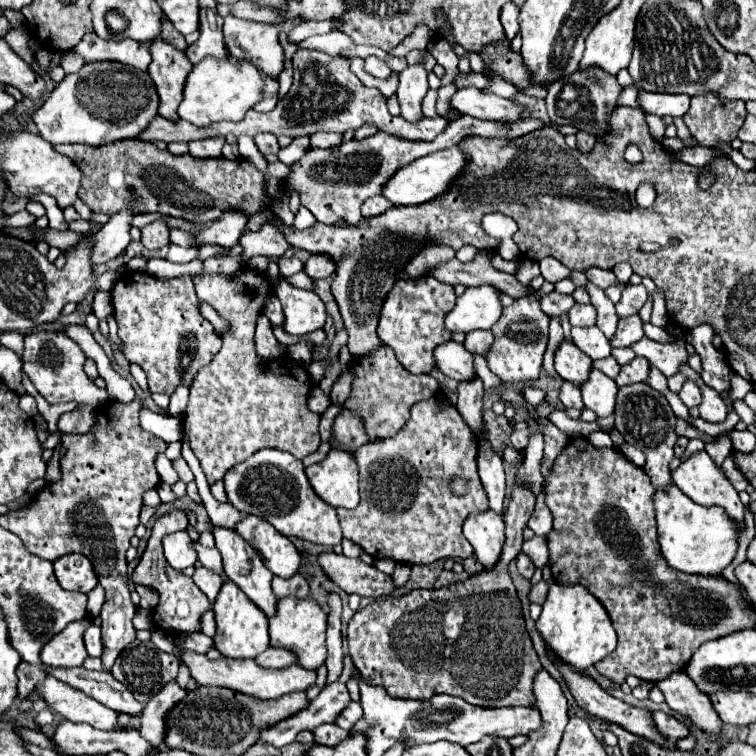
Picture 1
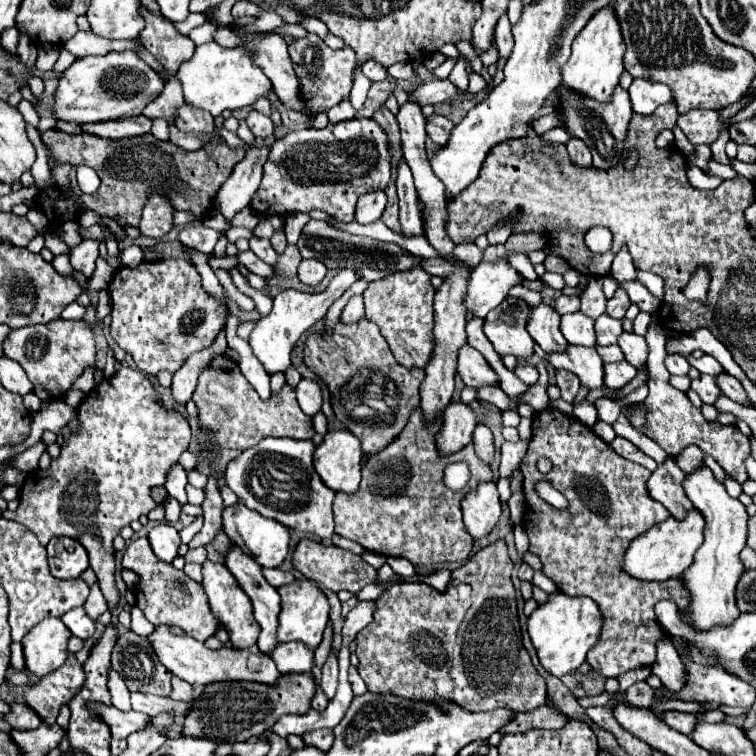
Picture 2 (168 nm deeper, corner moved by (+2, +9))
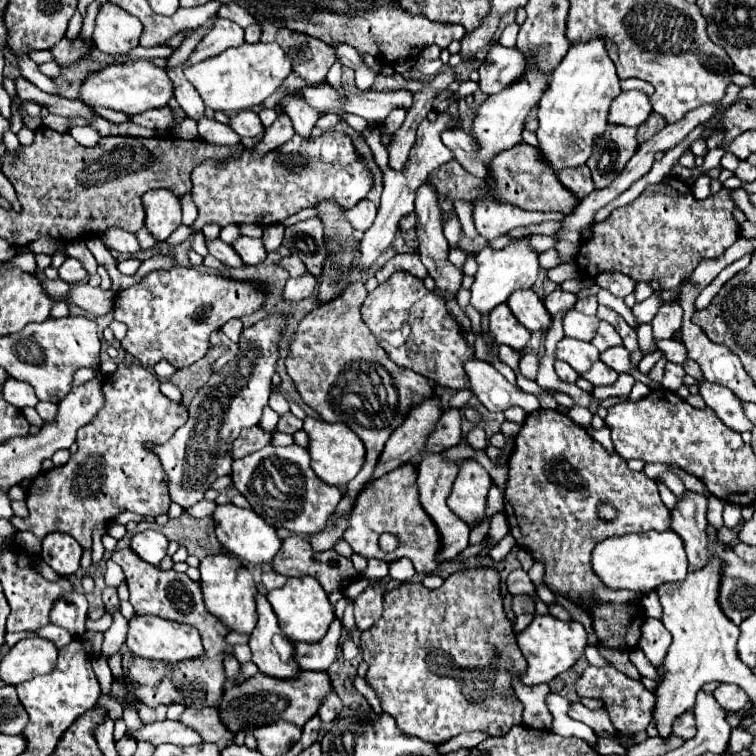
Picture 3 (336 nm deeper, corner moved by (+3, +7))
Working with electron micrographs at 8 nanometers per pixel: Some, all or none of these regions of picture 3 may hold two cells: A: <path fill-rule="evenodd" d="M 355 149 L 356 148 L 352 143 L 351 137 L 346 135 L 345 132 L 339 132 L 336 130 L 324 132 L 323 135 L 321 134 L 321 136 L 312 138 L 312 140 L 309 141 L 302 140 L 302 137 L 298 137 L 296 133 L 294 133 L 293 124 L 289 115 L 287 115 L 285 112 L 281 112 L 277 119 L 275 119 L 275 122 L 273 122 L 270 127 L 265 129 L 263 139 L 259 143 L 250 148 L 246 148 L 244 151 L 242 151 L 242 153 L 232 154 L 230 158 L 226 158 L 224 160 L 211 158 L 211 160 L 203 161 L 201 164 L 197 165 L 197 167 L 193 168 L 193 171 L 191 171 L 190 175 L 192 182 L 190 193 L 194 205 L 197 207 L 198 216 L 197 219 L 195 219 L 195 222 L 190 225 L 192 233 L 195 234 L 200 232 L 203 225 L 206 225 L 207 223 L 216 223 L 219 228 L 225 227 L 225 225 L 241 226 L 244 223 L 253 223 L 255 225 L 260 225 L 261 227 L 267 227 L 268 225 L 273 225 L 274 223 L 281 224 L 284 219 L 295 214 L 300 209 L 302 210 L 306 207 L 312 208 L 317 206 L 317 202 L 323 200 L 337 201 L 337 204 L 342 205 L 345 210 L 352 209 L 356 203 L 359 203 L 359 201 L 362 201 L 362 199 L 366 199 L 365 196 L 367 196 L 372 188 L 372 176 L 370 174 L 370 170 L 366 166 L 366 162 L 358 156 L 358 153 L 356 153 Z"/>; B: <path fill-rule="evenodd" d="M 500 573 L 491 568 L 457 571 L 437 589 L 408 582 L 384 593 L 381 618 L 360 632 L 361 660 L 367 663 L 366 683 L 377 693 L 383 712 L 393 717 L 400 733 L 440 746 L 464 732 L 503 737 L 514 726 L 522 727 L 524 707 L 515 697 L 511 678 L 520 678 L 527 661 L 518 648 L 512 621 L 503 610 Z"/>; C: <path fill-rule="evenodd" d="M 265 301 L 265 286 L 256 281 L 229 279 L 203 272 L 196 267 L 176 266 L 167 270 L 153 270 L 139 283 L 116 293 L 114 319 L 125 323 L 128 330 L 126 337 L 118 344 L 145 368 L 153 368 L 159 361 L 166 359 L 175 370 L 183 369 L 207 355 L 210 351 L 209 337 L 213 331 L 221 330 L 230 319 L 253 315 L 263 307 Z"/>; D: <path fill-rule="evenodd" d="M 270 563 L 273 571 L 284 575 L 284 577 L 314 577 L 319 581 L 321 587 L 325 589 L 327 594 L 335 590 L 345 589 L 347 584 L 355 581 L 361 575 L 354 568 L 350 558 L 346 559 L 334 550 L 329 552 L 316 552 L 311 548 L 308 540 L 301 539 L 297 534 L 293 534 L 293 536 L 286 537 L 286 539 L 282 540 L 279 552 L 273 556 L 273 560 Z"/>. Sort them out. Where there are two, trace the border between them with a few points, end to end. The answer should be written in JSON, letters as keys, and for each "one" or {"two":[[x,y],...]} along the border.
{"A":{"two":[[295,135],[293,134],[281,146],[268,152],[259,153],[251,147]]},"B":"one","C":"one","D":"one"}

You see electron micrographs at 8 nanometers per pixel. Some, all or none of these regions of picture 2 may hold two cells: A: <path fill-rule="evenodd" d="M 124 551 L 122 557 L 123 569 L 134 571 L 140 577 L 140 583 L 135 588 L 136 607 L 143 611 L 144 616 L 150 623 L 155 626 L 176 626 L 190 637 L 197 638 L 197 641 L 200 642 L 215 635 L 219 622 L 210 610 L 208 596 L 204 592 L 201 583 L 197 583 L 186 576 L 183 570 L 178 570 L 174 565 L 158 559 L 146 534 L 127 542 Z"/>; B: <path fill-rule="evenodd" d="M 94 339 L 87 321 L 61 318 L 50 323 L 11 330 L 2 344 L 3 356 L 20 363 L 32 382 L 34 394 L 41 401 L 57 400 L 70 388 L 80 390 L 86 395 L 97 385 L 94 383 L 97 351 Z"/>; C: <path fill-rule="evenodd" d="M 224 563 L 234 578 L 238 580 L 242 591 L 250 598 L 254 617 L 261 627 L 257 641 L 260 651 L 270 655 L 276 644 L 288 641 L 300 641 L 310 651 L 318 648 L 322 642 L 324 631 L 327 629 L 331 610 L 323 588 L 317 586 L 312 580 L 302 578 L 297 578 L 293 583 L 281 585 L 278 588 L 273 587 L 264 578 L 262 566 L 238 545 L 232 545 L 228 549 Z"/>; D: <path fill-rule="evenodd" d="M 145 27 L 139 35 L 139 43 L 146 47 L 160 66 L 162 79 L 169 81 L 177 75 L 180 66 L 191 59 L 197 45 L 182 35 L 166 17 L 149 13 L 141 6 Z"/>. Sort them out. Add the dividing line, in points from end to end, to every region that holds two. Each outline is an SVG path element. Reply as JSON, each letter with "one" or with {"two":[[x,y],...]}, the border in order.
{"A":"one","B":{"two":[[94,369],[88,365],[72,383],[72,387]]},"C":{"two":[[277,588],[280,598],[280,609],[277,614],[275,636],[278,642]]},"D":"one"}

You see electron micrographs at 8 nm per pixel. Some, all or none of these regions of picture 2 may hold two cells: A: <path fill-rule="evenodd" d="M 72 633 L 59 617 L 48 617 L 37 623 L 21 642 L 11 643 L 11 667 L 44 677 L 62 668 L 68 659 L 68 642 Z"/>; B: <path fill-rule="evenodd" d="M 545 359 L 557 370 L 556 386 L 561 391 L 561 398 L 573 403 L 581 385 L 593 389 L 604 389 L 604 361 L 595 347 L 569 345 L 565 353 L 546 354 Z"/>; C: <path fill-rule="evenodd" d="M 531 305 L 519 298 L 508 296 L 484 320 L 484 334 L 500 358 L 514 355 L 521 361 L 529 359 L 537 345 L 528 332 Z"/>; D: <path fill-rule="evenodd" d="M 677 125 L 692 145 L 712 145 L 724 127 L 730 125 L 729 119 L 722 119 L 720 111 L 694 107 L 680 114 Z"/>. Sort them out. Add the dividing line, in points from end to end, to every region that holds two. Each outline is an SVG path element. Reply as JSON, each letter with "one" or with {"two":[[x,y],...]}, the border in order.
{"A":{"two":[[21,642],[24,656],[26,670]]},"B":{"two":[[557,370],[570,370],[576,375],[581,384]]},"C":"one","D":"one"}

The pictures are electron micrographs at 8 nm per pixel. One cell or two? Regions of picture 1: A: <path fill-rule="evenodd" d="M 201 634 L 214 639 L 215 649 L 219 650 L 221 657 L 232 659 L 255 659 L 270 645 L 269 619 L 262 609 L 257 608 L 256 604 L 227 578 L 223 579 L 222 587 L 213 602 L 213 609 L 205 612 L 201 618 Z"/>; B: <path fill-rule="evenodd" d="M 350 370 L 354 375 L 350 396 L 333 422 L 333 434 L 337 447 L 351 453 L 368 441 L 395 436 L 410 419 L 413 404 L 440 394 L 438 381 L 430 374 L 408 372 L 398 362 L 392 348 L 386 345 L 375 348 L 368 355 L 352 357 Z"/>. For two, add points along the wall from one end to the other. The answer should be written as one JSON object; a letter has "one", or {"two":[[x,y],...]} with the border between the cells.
{"A":{"two":[[213,609],[216,625],[214,638]]},"B":{"two":[[342,408],[354,412],[359,417],[363,424],[363,430],[369,440]]}}

